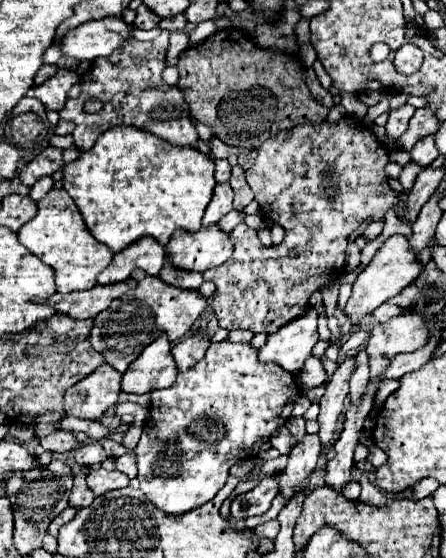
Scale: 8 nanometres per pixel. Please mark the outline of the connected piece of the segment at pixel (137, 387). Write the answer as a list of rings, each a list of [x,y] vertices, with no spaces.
[[[158,337],[122,375],[122,391],[150,393],[154,389],[170,387],[176,381],[178,369],[172,361],[168,337]]]

